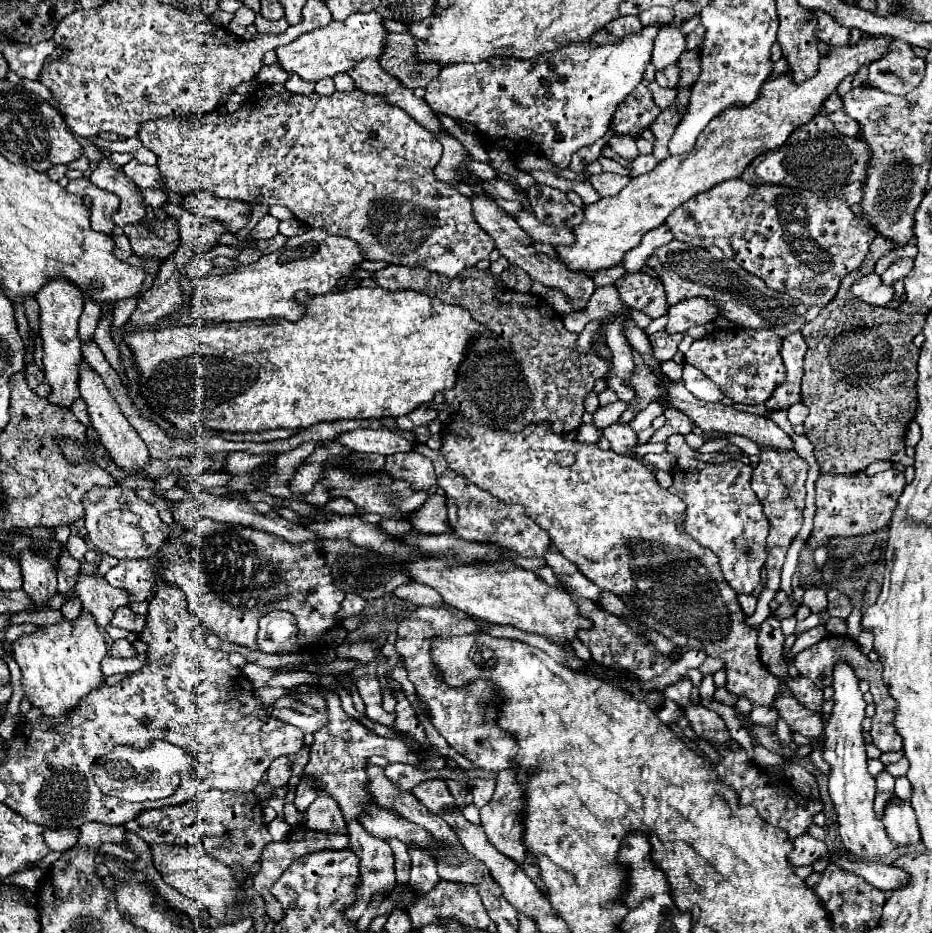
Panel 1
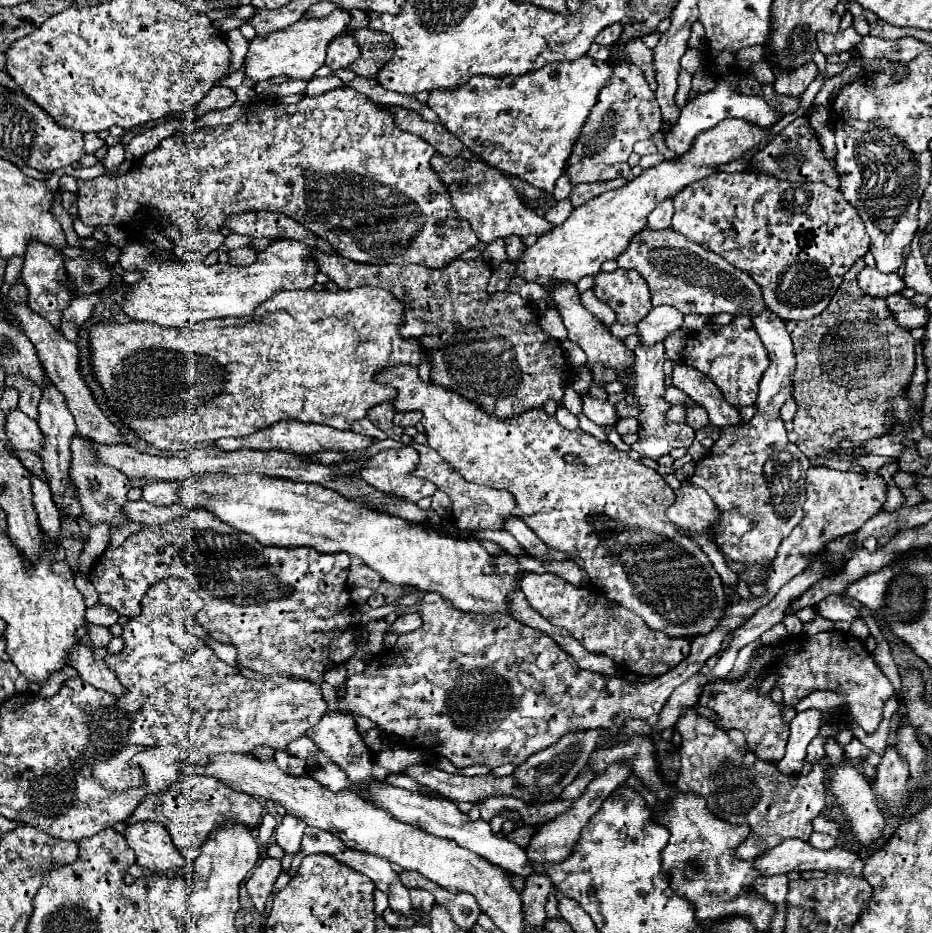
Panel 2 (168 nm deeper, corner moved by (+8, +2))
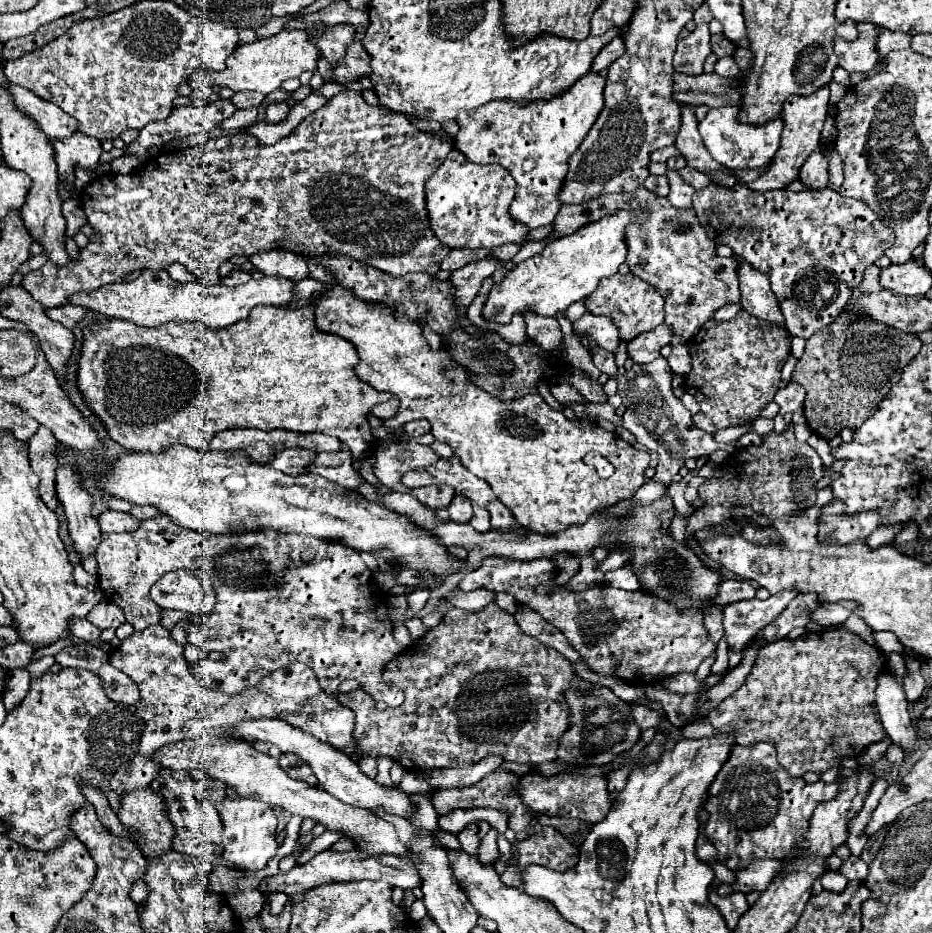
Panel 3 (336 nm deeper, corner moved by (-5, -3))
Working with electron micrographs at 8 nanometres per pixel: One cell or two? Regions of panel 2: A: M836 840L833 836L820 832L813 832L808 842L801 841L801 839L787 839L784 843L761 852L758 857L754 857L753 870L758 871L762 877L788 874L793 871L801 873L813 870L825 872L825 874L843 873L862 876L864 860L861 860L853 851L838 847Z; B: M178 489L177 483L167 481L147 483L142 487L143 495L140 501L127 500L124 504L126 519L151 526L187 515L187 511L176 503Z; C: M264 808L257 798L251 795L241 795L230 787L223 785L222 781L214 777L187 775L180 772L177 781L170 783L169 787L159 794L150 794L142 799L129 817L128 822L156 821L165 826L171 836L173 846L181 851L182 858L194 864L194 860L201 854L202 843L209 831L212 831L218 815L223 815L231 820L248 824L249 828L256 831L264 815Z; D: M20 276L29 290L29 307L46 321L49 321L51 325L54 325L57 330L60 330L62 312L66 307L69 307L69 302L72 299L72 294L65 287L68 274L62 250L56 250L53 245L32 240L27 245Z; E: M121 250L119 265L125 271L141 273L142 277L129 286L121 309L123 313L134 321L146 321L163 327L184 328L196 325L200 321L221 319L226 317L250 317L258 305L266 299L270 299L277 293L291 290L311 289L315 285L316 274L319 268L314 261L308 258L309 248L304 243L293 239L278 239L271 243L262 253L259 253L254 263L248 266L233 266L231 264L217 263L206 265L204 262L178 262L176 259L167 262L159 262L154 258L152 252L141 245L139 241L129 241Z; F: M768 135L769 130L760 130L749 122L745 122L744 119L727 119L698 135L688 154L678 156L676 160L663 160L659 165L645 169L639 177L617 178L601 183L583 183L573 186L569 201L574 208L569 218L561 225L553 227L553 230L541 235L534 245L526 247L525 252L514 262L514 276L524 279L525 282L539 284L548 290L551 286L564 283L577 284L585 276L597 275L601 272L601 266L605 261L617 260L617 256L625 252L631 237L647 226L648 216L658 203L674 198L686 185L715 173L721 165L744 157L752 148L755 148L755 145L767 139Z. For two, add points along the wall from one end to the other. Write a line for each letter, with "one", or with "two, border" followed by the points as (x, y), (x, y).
A: two, border (807, 842), (820, 849), (836, 846)
B: two, border (141, 500), (157, 505), (167, 505), (175, 502)
C: one
D: one
E: one
F: two, border (629, 179), (624, 185), (606, 190), (574, 208)

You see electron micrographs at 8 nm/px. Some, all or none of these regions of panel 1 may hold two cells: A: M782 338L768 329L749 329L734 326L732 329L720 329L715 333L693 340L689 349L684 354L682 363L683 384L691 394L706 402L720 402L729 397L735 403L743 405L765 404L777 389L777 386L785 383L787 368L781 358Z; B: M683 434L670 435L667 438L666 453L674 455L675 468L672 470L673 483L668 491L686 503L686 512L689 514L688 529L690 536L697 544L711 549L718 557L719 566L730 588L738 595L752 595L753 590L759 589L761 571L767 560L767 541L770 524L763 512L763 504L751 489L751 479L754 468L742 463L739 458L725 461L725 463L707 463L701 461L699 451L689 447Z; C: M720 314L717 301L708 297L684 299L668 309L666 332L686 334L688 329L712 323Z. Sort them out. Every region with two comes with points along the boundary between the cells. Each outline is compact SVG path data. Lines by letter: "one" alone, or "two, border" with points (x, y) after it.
A: two, border (685, 362), (689, 362), (698, 368), (725, 396)
B: one
C: one

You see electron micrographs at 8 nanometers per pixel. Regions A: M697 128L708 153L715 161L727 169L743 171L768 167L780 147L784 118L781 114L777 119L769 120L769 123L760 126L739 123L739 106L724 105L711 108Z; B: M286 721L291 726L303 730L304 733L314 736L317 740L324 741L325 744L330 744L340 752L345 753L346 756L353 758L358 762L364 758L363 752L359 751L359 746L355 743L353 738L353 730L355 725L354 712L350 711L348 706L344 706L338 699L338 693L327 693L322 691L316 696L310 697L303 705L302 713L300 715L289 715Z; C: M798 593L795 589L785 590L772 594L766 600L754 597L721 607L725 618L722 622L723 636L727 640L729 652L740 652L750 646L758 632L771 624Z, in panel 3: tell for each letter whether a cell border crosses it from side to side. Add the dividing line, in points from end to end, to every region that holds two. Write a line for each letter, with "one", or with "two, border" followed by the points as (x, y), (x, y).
A: one
B: one
C: one

